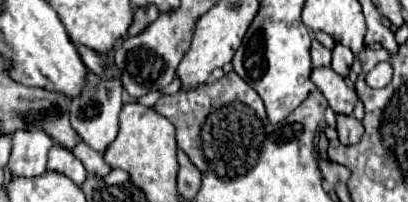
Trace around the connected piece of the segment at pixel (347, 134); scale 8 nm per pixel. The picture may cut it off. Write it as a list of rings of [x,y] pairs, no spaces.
[[[336,115],[336,131],[338,131],[338,141],[342,145],[354,145],[362,139],[364,135],[364,127],[358,119],[354,119],[354,115]]]

